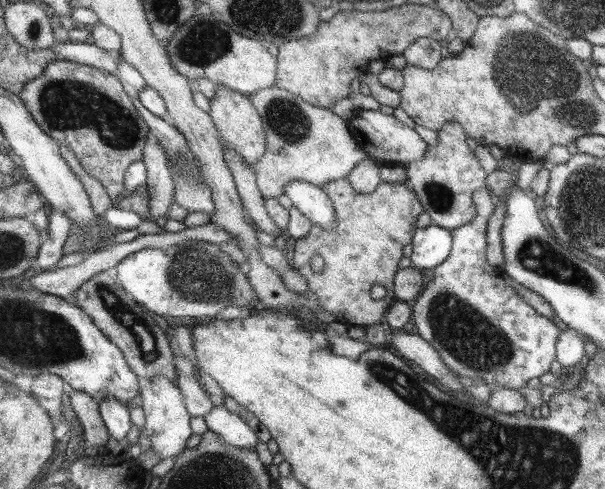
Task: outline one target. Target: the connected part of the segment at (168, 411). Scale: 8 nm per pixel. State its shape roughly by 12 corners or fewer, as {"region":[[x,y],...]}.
{"region":[[142,382],[137,403],[160,459],[177,457],[192,435],[176,382]]}

